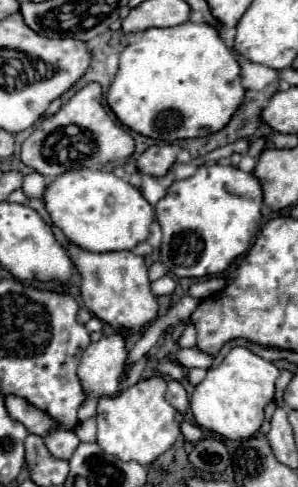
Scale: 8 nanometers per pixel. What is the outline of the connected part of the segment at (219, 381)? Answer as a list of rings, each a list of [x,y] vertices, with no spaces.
[[[233,347],[217,369],[209,369],[207,377],[191,395],[191,411],[201,429],[213,431],[225,439],[249,439],[259,433],[265,421],[265,407],[273,401],[275,379],[279,367],[261,359],[245,347]]]

